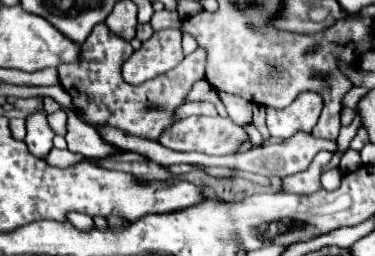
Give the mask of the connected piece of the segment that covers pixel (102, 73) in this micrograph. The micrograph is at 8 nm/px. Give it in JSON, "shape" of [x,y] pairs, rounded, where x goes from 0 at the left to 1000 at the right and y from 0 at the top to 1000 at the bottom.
{"shape":[[[280,90],[253,98],[216,184],[216,238],[205,254],[168,246],[152,262],[152,277],[163,340],[195,387],[195,418],[184,434],[195,434],[221,480],[248,496],[312,496],[339,527],[419,551],[435,504],[467,480],[467,426],[493,402],[499,363],[509,355],[520,316],[547,309],[552,207],[541,199],[541,184],[525,184],[467,270],[376,332],[328,316],[323,262],[355,215],[355,184],[349,168],[333,168],[312,137],[301,137]]]}

